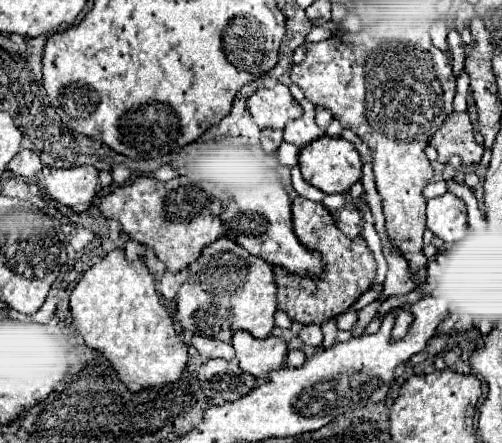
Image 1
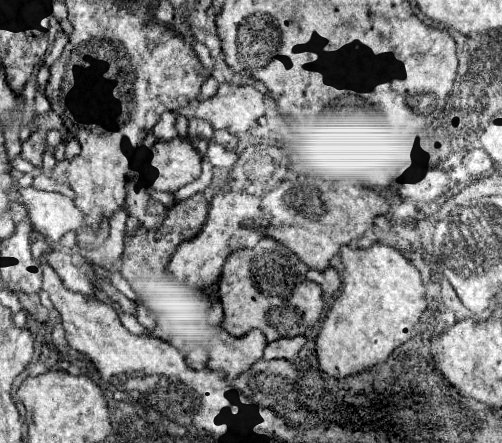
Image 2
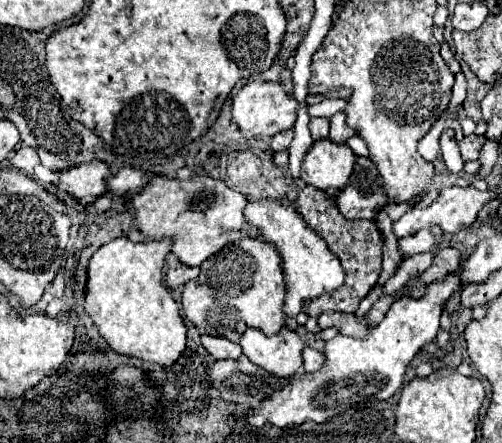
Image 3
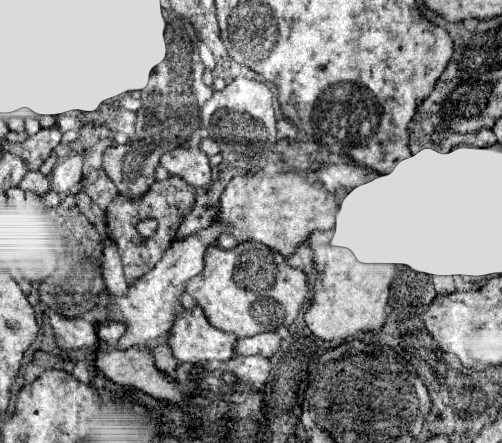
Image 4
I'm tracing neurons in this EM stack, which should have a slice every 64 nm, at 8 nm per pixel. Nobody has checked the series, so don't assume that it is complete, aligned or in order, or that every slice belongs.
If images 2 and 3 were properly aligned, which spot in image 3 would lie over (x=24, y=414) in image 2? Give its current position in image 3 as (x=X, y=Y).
(x=477, y=414)

